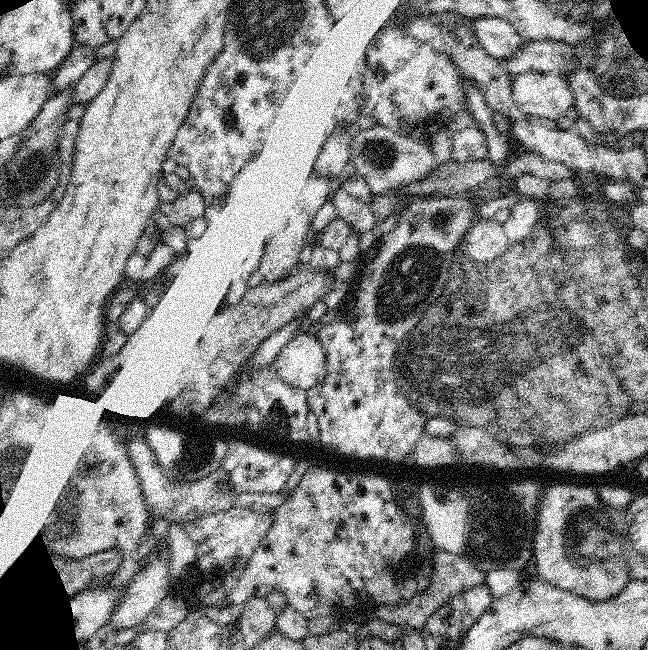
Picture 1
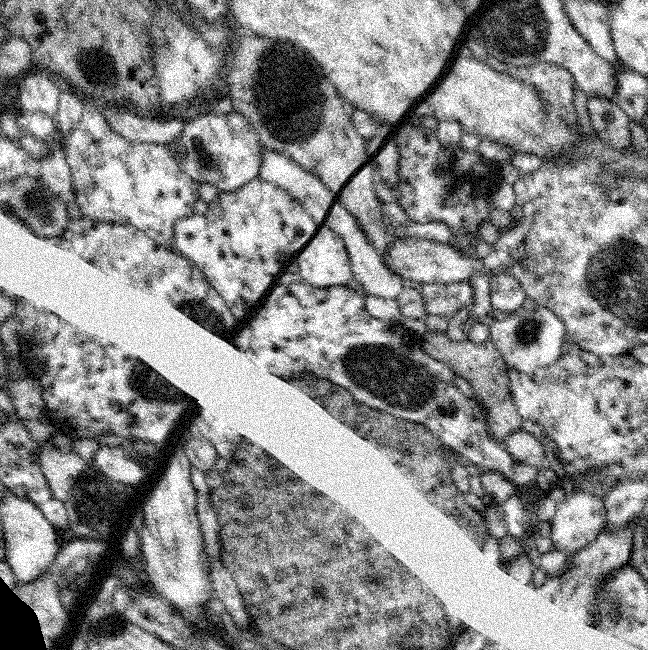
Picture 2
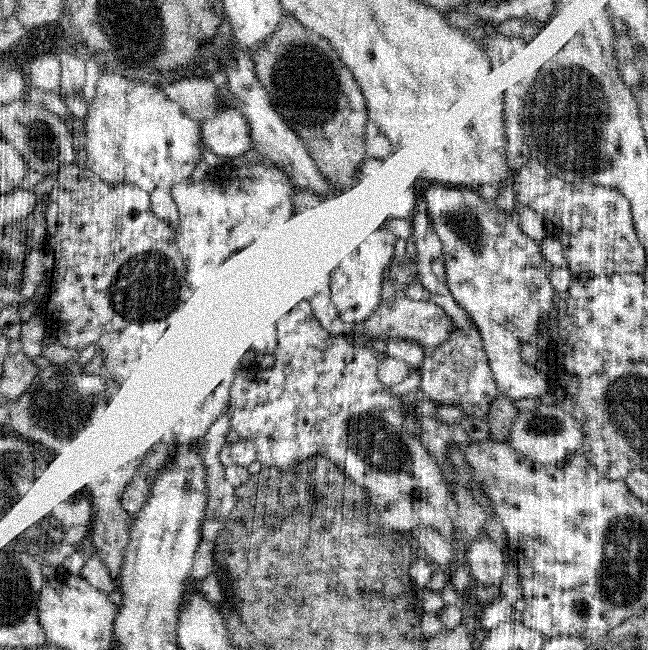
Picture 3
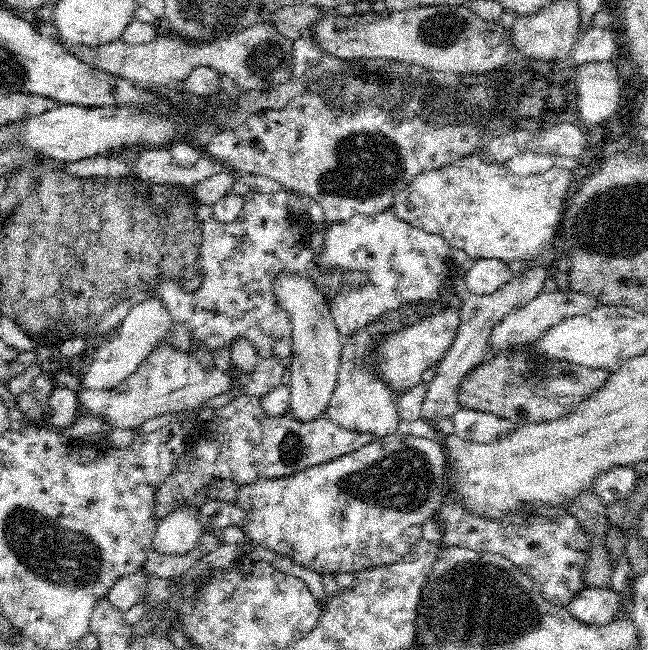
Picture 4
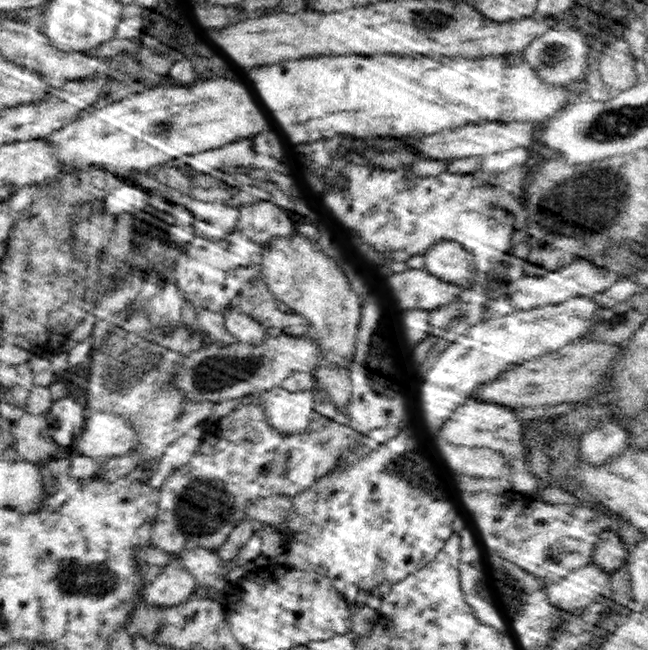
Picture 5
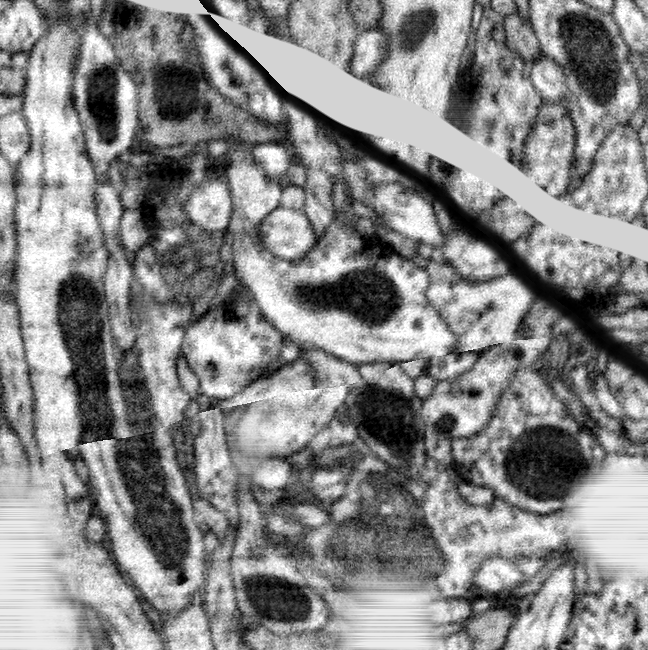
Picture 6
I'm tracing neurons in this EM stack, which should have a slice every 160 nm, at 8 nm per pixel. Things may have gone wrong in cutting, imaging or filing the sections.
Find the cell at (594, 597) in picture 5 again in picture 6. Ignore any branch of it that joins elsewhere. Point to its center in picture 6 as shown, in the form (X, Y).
(546, 74)

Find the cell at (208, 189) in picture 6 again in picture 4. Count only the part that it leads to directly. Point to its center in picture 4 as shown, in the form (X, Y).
(487, 276)

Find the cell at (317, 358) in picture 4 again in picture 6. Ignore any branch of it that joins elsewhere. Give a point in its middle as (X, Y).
(280, 422)

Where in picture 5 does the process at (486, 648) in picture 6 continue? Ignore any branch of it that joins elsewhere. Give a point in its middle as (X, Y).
(32, 442)

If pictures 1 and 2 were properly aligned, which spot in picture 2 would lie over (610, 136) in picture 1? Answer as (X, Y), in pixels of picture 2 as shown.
(540, 565)

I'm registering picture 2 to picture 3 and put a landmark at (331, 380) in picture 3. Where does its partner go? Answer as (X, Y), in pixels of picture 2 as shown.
(322, 333)

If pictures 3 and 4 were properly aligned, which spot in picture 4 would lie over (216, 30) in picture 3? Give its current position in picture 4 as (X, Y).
(605, 301)

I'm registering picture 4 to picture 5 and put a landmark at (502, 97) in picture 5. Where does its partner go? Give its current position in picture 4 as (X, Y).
(534, 110)

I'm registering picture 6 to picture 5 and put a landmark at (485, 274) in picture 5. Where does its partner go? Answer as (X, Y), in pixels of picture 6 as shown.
(242, 157)

